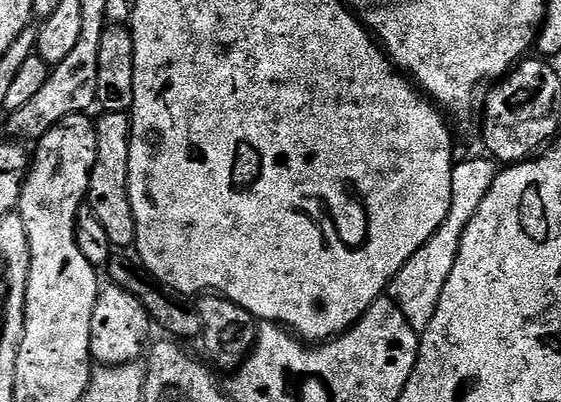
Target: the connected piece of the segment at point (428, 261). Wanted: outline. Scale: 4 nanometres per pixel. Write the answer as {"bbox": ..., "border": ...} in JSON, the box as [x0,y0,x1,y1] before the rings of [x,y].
{"bbox":[390,157,497,332],"border":[[[483,157],[468,158],[465,162],[457,161],[453,165],[450,180],[452,193],[450,212],[446,220],[442,220],[438,232],[434,232],[434,236],[430,236],[430,240],[426,240],[426,244],[422,244],[422,248],[418,248],[418,252],[414,252],[410,260],[406,260],[406,264],[402,264],[402,268],[392,279],[390,297],[398,304],[398,308],[402,308],[402,314],[406,316],[410,328],[418,332],[430,328],[430,320],[434,320],[434,312],[438,312],[438,300],[442,300],[442,288],[446,288],[446,280],[450,280],[450,272],[454,272],[454,260],[458,260],[458,248],[462,244],[466,224],[474,220],[474,212],[478,212],[478,204],[486,200],[486,192],[490,192],[490,184],[494,184],[496,179],[497,163],[491,157]]]}

